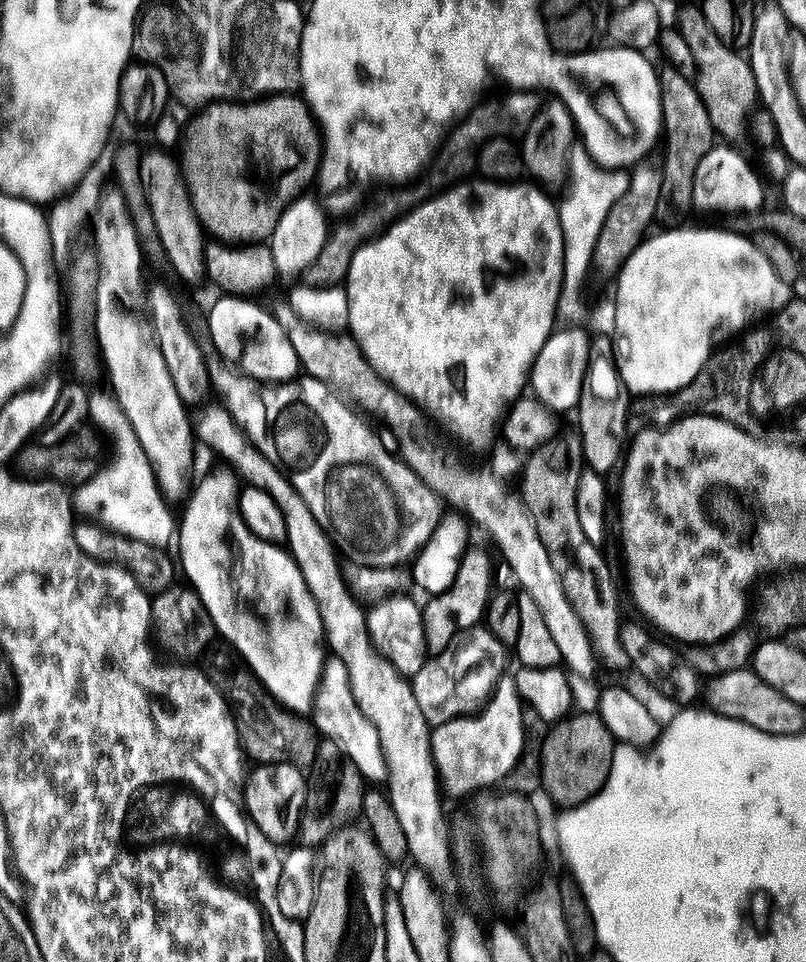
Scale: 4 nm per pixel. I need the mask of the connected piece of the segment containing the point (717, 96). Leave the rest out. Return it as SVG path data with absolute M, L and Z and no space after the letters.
M695 3L688 4L680 12L678 31L686 38L686 46L694 54L696 71L694 83L700 90L700 97L710 114L712 128L717 137L728 142L736 142L743 132L750 128L750 117L758 104L754 74L747 59L737 49L724 44L714 30L710 30L710 22L706 22L704 11Z

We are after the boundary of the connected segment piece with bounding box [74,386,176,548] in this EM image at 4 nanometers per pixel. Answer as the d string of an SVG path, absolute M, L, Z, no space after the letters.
M104 387L89 389L88 417L114 440L115 459L94 476L90 477L76 492L74 492L75 509L96 519L109 531L119 535L140 539L142 542L156 547L167 547L168 542L176 532L176 518L173 518L169 503L157 482L156 472L152 463L129 428L124 411Z

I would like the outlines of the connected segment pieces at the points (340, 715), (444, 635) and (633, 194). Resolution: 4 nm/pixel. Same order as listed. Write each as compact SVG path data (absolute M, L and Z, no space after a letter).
M329 655L325 659L314 706L314 724L319 735L329 736L348 755L345 756L347 763L355 765L365 781L372 783L373 780L376 783L373 785L383 785L388 778L388 767L378 742L378 730L374 730L370 718L366 718L366 714L362 714L362 710L356 705L356 699L350 690L350 674L336 656Z
M469 547L458 566L458 574L454 582L444 592L437 592L427 605L423 605L424 613L424 647L435 654L446 647L455 636L459 636L466 628L477 627L483 621L488 610L488 601L493 595L492 560L484 548Z
M648 162L641 163L634 170L631 169L626 194L622 194L622 198L618 198L618 202L610 210L599 234L594 257L597 269L601 268L604 272L615 273L625 258L640 245L641 240L645 239L646 233L649 231L647 228L651 226L652 219L656 216L656 208L658 212L661 207L662 178L660 174L661 169L659 167L651 168Z

